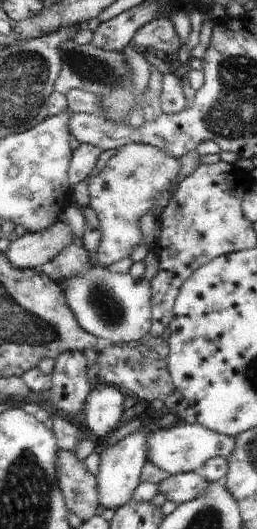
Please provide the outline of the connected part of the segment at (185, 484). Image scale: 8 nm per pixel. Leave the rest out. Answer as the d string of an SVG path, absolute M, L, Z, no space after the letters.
M187 472L184 474L170 474L159 485L160 492L165 493L167 500L184 504L197 498L203 498L209 491L210 483L203 479L199 472Z

